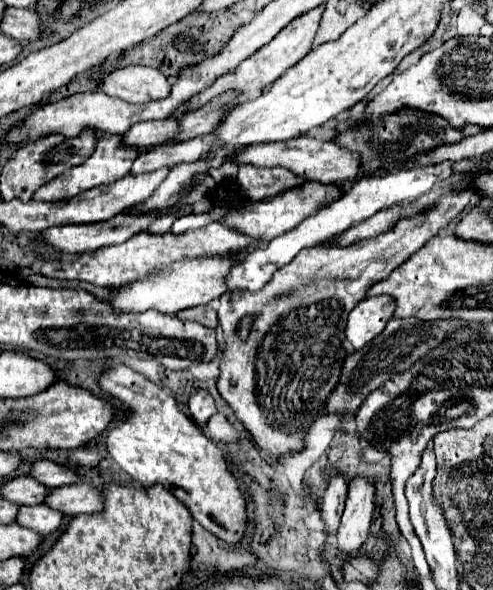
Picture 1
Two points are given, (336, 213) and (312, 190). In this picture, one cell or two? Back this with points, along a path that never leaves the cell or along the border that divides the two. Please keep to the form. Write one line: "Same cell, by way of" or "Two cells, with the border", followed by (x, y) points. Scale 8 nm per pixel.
Two cells, with the border (280, 235), (292, 231), (304, 219), (319, 212), (326, 205), (339, 200), (340, 197), (343, 197), (343, 192)

